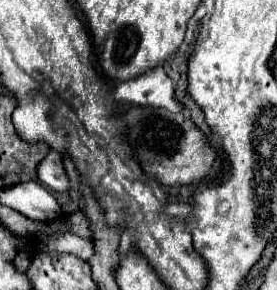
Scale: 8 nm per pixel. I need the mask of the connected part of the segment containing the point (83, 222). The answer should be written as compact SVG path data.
M73 214L71 216L71 230L77 234L77 236L83 236L83 238L89 238L91 236L91 228L89 228L89 222L87 222L87 216L85 214Z

